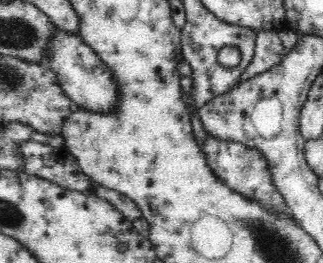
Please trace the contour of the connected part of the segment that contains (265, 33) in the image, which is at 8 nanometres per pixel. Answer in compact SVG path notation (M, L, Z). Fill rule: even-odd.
M257 30L254 57L251 64L245 68L239 83L245 81L252 74L267 72L272 65L277 65L287 54L283 42L276 30Z

